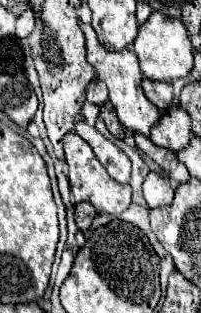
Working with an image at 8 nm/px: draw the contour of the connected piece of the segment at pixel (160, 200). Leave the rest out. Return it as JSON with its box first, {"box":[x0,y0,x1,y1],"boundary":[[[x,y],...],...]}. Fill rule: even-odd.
{"box":[143,173,173,207],"boundary":[[[149,173],[145,183],[143,183],[143,195],[147,205],[153,207],[167,207],[173,201],[173,185],[171,179],[163,173]]]}

